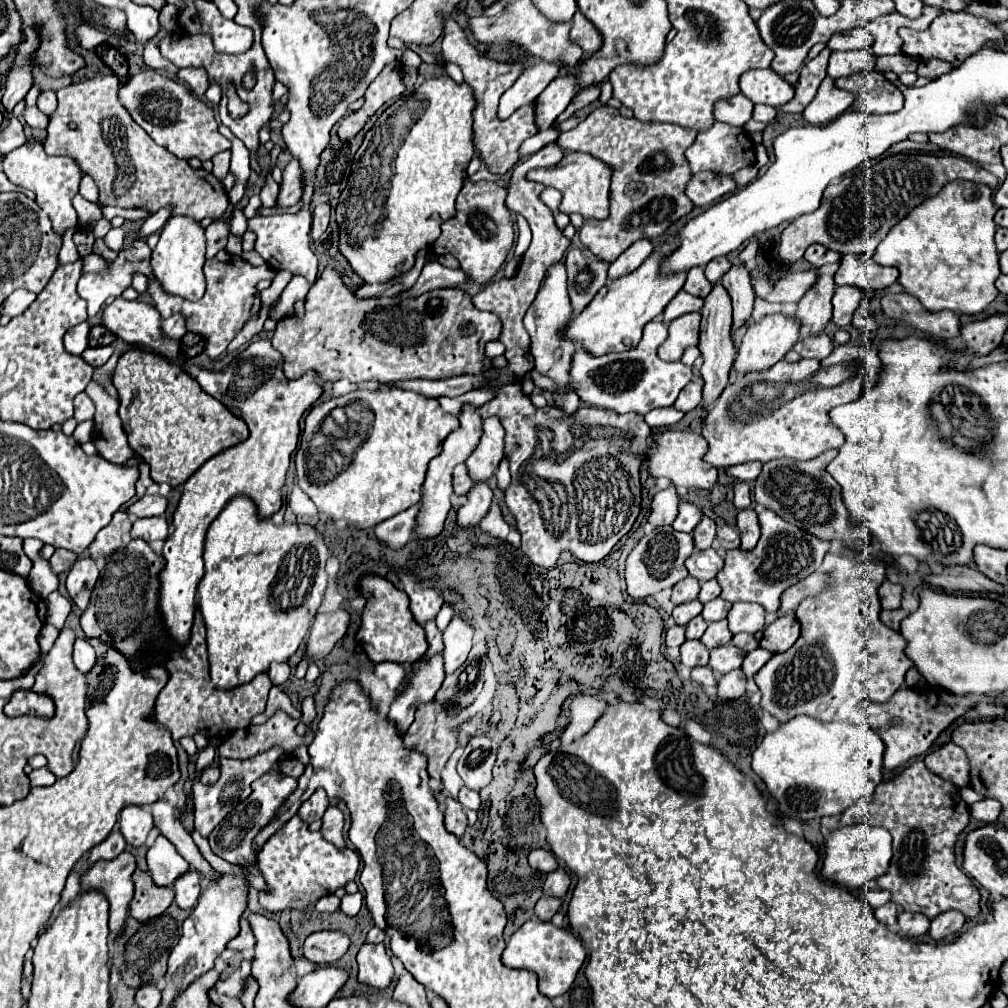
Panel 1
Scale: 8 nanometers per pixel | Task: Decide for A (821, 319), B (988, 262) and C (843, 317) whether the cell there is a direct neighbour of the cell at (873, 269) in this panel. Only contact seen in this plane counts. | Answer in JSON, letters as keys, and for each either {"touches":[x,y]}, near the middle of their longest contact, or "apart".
{"A":{"touches":[834,274]},"B":{"touches":[886,265]},"C":{"touches":[855,286]}}

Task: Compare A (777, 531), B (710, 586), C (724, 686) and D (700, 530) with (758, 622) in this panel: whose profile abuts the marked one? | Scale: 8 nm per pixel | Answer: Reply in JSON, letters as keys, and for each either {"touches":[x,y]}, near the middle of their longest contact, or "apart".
{"A":{"touches":[753,602]},"B":"apart","C":"apart","D":"apart"}

